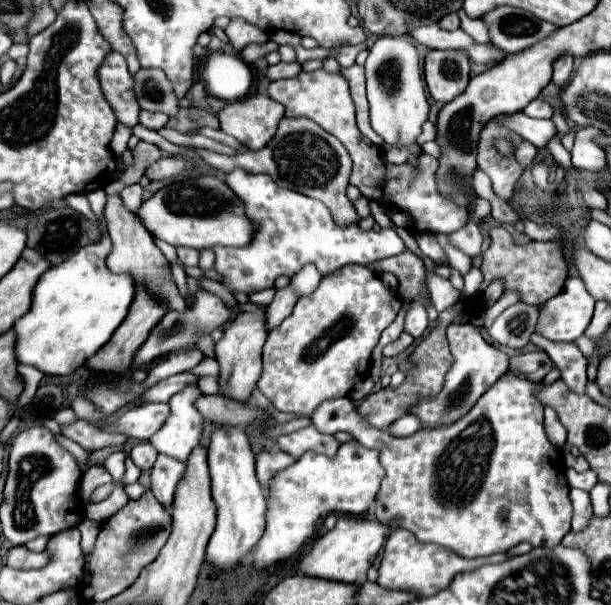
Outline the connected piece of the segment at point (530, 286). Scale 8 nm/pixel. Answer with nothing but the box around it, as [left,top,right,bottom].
[478,226,568,304]

